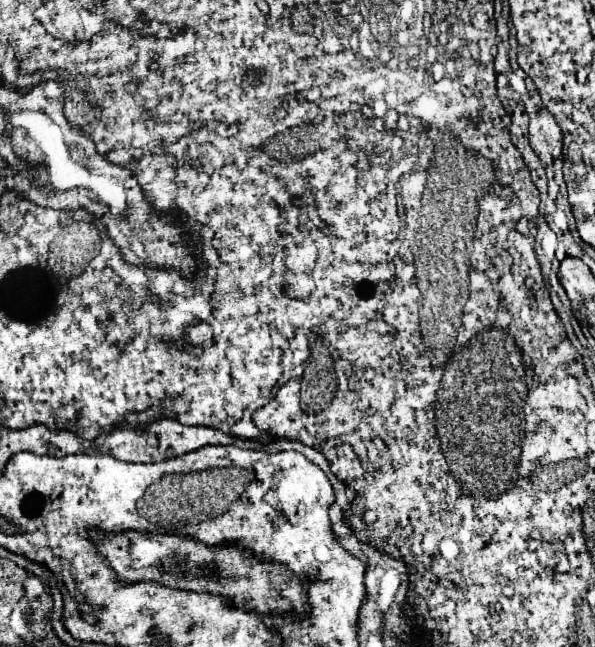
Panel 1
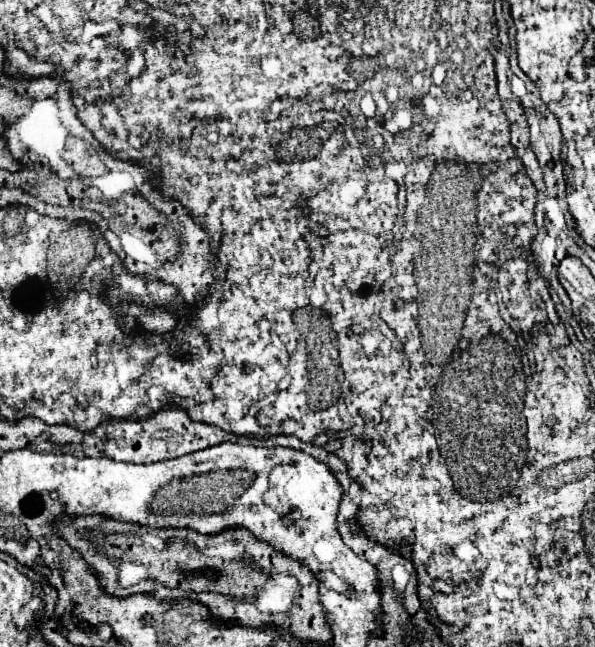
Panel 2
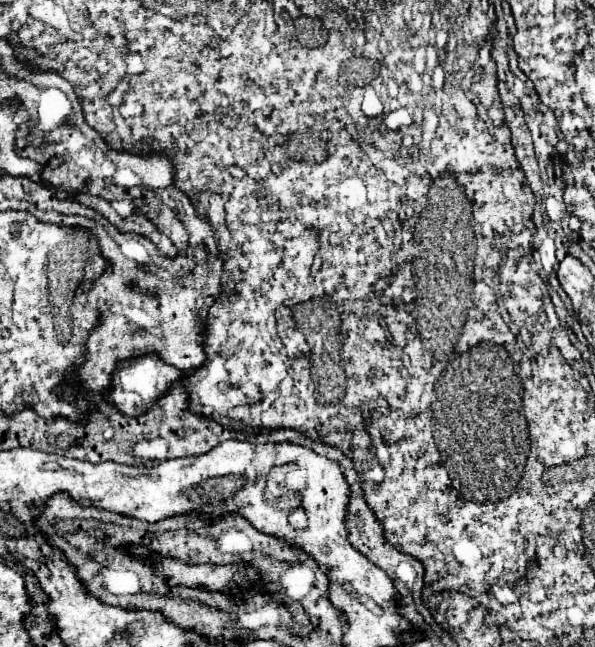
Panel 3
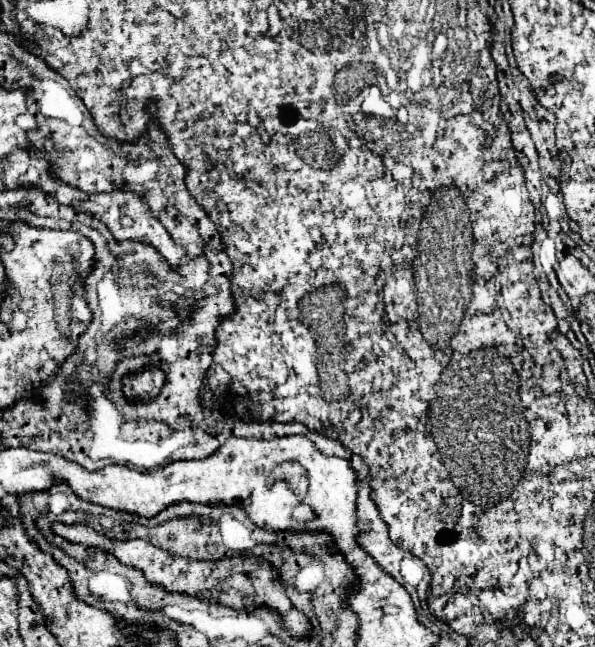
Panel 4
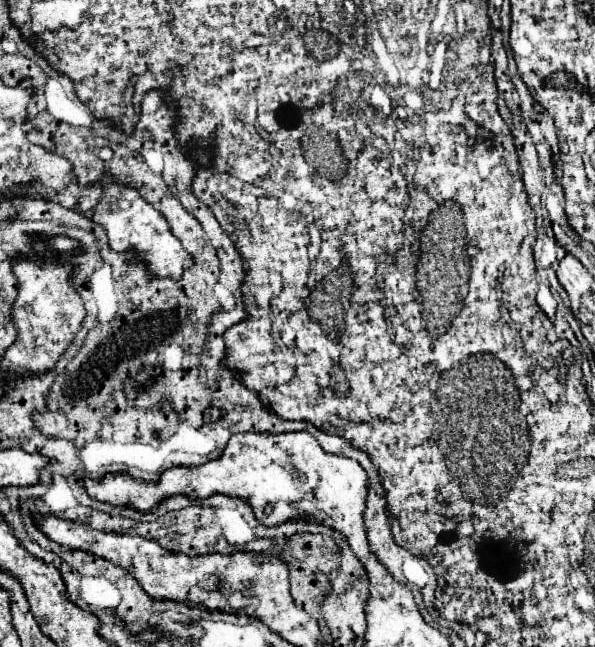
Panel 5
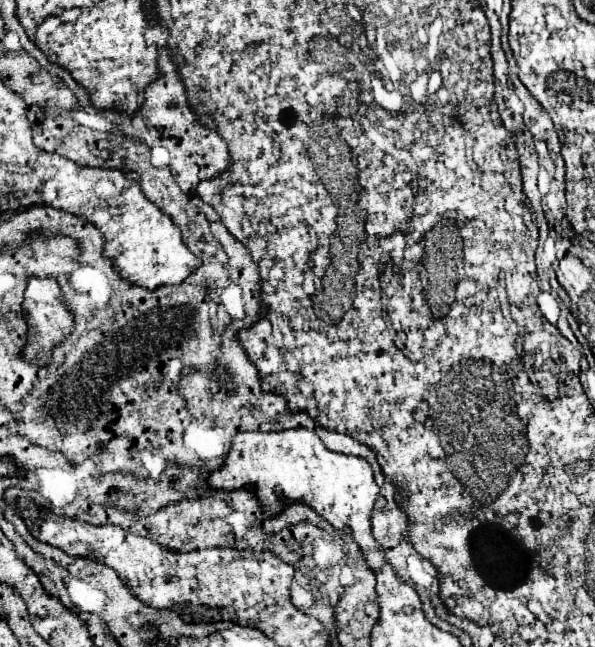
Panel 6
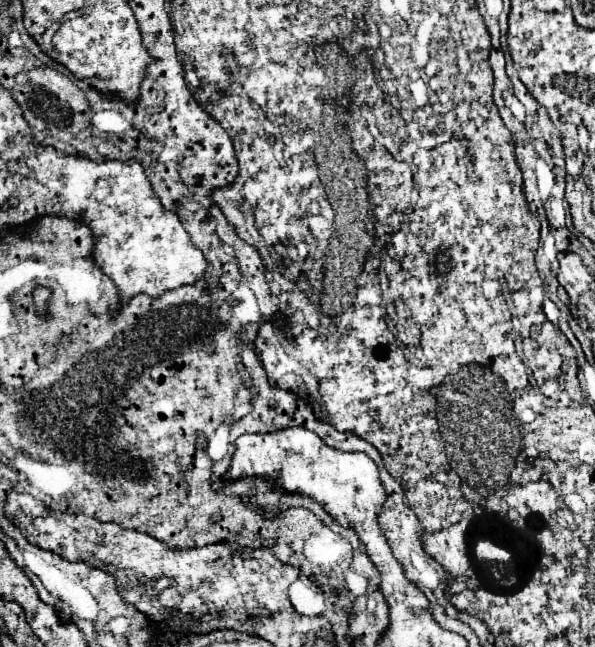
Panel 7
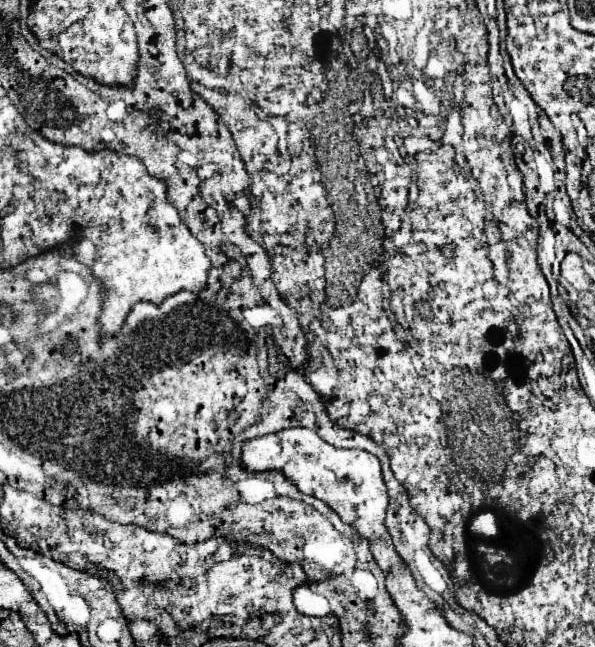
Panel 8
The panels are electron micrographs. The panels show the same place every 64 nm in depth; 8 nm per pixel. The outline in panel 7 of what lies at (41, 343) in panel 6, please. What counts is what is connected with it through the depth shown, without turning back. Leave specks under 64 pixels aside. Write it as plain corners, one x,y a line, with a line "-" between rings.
36,286
32,290
32,298
34,298
34,306
36,306
36,314
38,316
46,316
46,306
48,306
48,298
50,298
50,290
44,286

